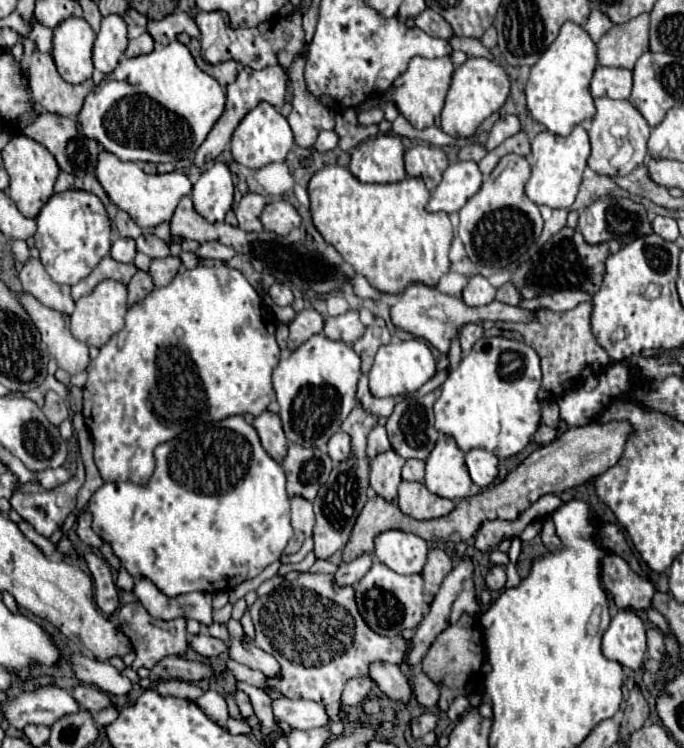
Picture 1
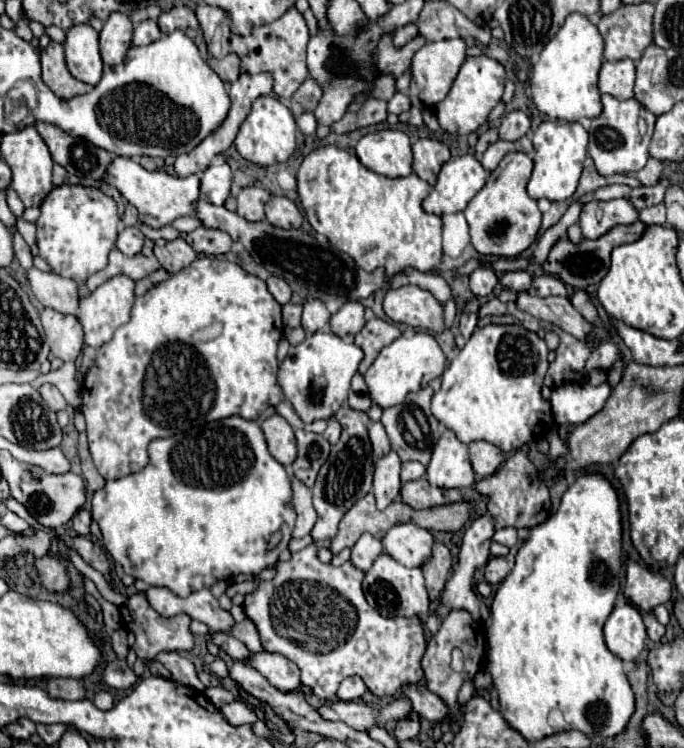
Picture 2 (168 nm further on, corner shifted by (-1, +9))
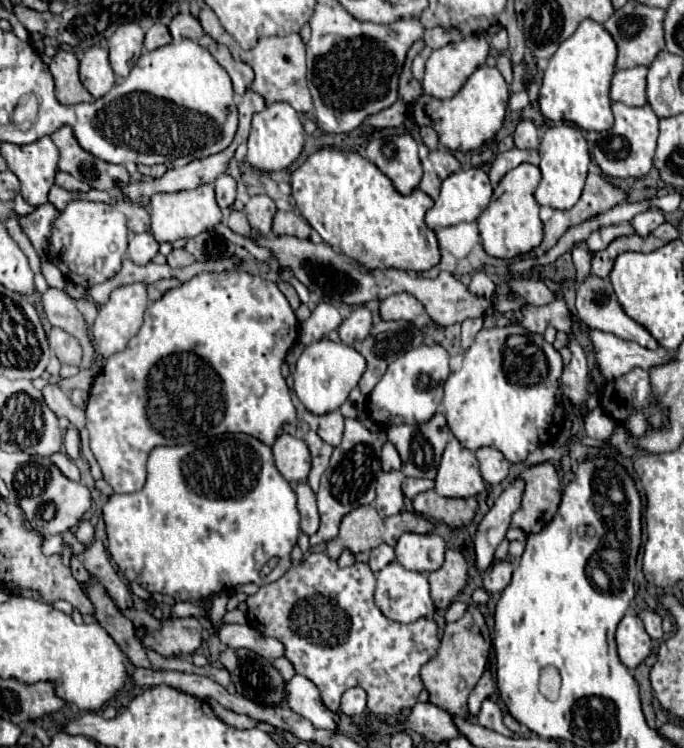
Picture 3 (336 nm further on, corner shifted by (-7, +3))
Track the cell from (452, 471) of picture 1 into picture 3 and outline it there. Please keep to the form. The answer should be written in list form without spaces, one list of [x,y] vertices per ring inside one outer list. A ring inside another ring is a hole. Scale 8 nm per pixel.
[[[457,439],[449,441],[437,468],[435,491],[443,497],[473,497],[479,495],[483,489],[485,489],[485,481],[479,473],[479,463],[475,459],[475,453],[465,449]]]

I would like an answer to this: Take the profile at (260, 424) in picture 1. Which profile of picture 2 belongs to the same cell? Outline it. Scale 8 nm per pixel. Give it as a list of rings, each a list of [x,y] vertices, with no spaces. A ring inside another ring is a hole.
[[[273,415],[261,423],[261,429],[265,433],[269,453],[281,463],[281,465],[291,465],[297,457],[297,443],[291,425],[281,417]]]

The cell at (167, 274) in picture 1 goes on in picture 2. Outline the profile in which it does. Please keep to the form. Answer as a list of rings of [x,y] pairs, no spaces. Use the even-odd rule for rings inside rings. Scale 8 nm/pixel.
[[[173,239],[167,241],[165,245],[155,245],[155,257],[161,261],[161,267],[165,271],[177,273],[185,269],[191,261],[195,261],[197,253],[183,239]]]

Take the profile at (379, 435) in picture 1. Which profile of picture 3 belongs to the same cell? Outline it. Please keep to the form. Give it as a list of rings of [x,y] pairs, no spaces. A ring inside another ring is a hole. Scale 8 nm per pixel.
[[[387,441],[387,443],[383,445],[379,460],[382,465],[382,471],[384,472],[401,469],[401,459],[399,459],[399,453],[397,453],[397,449],[393,447],[393,443],[391,443],[391,441]]]

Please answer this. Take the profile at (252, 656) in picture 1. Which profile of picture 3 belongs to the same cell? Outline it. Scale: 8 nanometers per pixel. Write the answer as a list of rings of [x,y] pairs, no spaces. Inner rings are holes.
[[[293,675],[291,681],[285,681],[285,687],[287,687],[287,705],[295,713],[303,715],[319,729],[331,729],[331,731],[337,729],[337,723],[339,723],[337,713],[329,711],[323,705],[315,683],[311,683],[303,675]]]

